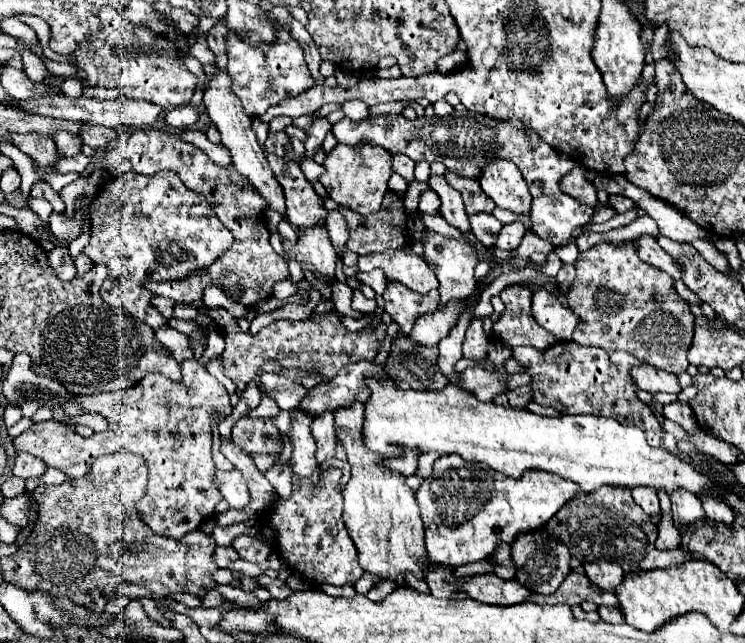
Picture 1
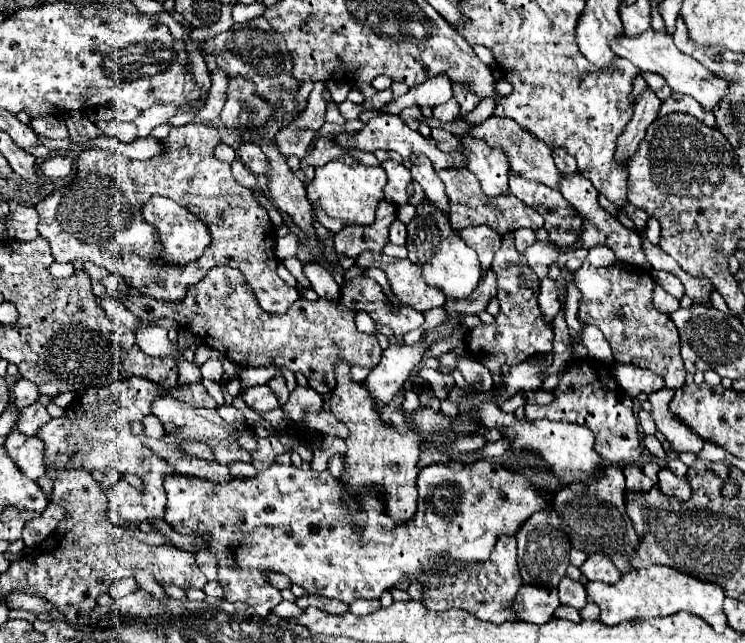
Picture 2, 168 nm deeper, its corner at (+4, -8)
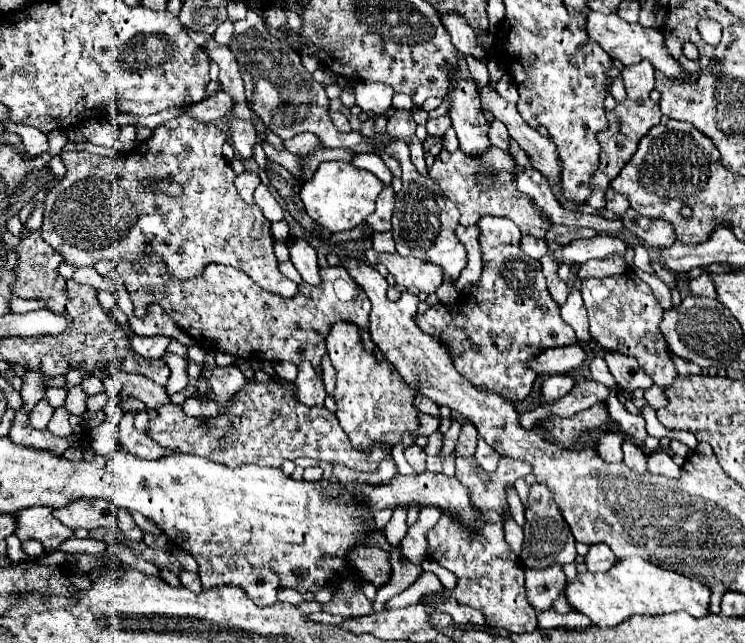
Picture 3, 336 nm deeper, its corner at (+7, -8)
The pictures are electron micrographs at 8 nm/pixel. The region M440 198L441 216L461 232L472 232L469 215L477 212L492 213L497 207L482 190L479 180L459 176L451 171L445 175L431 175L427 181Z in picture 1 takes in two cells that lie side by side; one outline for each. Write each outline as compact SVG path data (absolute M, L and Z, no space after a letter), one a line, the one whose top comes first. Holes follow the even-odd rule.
M446 171L445 180L451 188L458 190L464 201L465 212L468 215L477 214L477 212L492 213L497 207L493 200L489 199L482 190L479 180L472 180L471 177L459 176L451 171Z
M431 175L427 182L432 191L436 192L440 198L441 216L451 226L470 234L472 227L469 227L469 215L465 212L464 201L460 192L449 186L445 180L445 175Z

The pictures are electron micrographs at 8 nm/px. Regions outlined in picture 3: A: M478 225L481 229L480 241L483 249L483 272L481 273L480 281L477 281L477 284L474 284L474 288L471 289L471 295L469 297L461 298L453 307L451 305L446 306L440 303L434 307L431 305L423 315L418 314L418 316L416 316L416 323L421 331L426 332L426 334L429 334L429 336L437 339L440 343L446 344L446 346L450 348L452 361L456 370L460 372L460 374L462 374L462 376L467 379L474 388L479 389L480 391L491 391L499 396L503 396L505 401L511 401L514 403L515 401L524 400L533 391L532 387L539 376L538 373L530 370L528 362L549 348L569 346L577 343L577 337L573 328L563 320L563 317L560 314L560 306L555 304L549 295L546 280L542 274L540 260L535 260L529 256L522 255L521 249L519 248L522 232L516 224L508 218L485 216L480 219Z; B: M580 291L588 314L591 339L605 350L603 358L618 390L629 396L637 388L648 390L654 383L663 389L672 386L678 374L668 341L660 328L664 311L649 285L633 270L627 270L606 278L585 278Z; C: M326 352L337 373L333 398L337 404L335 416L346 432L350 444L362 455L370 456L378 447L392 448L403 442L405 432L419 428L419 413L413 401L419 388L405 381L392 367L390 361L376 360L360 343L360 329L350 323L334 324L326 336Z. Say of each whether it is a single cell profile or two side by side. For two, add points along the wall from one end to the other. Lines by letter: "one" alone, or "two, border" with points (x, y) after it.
A: one
B: two, border (605, 351), (617, 351), (631, 356), (651, 378), (653, 383)
C: one

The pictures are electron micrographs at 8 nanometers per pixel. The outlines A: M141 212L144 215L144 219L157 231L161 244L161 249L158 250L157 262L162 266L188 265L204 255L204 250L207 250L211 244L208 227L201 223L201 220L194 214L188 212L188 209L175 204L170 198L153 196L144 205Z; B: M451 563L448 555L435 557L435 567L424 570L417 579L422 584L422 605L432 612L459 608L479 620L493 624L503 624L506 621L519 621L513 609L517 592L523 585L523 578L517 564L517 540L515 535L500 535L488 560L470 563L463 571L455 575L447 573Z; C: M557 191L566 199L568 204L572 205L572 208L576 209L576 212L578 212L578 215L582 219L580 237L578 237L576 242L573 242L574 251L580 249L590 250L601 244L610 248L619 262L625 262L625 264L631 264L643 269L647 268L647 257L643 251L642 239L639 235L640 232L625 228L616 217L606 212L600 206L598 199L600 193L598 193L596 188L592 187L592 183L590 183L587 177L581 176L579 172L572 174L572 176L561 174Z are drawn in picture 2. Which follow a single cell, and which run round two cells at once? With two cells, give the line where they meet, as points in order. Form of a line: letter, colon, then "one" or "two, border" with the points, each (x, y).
A: one
B: one
C: one

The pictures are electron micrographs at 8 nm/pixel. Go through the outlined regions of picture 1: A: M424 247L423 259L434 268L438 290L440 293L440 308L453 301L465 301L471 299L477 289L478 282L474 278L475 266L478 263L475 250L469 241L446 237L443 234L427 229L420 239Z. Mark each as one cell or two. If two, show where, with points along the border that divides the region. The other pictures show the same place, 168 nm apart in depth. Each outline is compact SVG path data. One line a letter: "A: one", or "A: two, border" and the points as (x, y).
A: one

